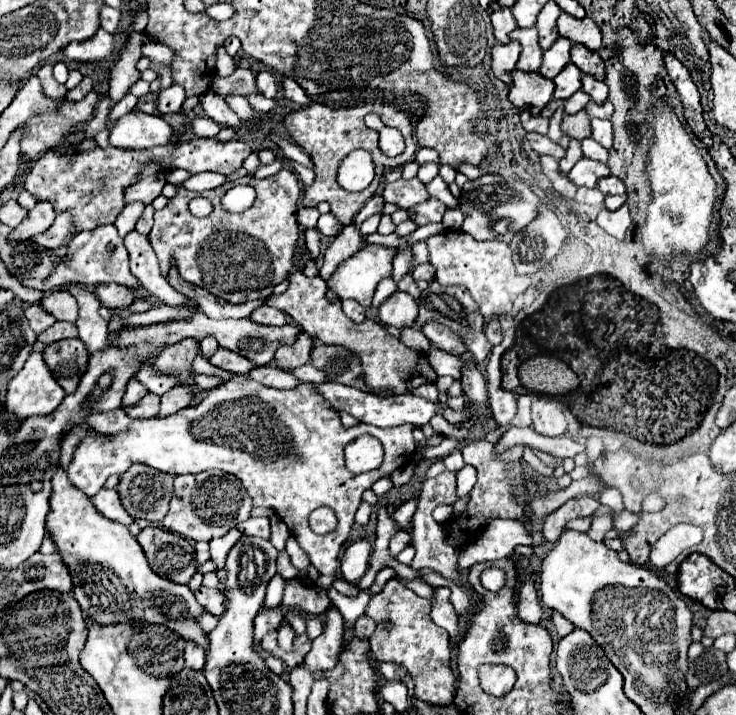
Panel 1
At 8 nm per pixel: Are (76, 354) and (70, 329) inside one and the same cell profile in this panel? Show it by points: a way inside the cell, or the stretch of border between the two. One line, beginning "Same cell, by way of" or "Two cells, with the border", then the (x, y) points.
Two cells, with the border (40, 347), (51, 345), (52, 343), (57, 343), (62, 339), (78, 338)

